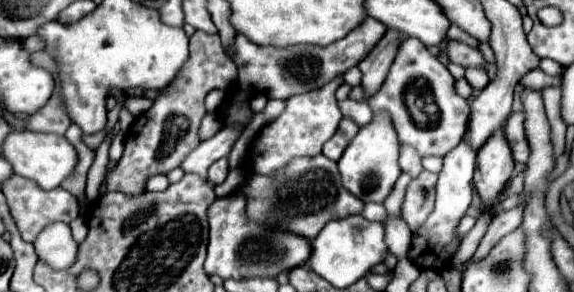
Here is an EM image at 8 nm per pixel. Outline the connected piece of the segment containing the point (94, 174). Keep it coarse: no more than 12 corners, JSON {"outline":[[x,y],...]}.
{"outline":[[106,132],[87,173],[85,194],[99,198],[99,188],[110,160],[108,150],[116,134]]}

